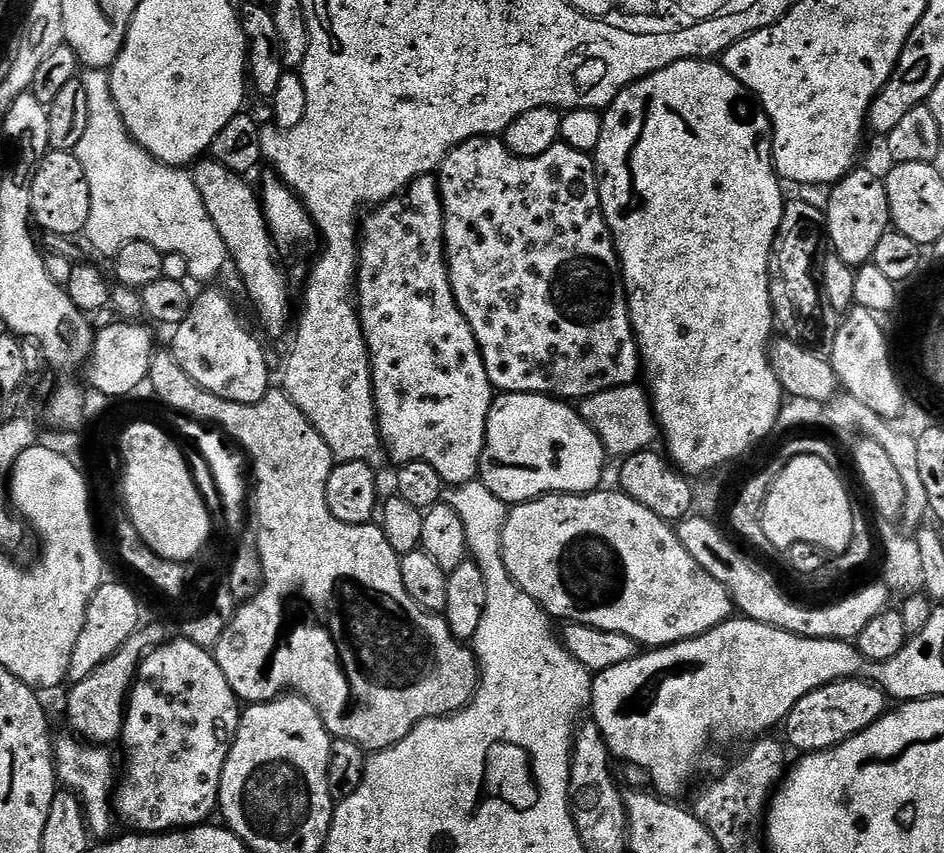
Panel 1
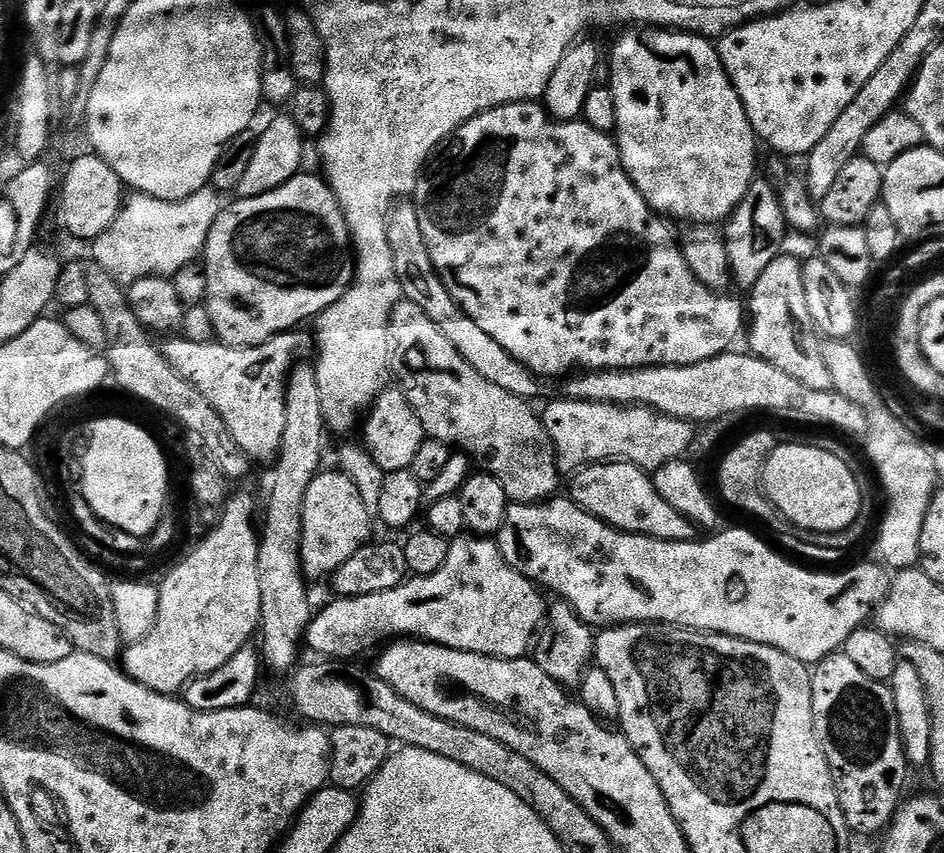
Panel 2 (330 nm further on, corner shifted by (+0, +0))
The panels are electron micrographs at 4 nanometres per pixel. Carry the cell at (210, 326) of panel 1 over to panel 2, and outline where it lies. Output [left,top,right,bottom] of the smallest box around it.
[202,174,350,348]

